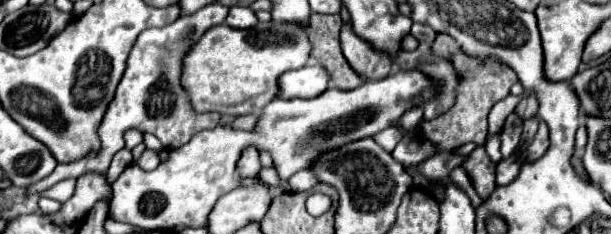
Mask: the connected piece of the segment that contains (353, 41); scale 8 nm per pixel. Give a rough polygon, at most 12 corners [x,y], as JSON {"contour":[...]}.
{"contour":[[341,27],[341,49],[349,65],[365,79],[391,73],[393,59],[373,51],[353,31]]}

